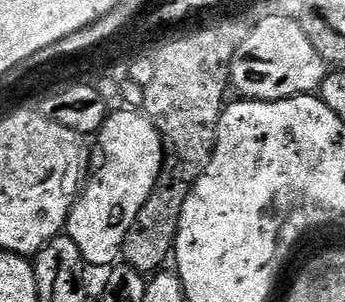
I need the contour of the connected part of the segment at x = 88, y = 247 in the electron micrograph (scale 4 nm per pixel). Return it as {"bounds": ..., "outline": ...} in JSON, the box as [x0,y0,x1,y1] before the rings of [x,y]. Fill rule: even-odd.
{"bounds":[66,109,165,268],"outline":[[[119,109],[121,110],[116,114],[115,111],[108,113],[107,119],[103,121],[103,129],[97,135],[99,146],[103,149],[103,163],[100,164],[99,171],[97,166],[93,177],[86,183],[83,193],[80,194],[67,217],[66,237],[71,238],[73,244],[77,244],[77,248],[81,248],[81,256],[88,267],[110,268],[116,265],[117,259],[123,253],[125,236],[129,228],[133,228],[133,220],[137,220],[137,212],[145,208],[145,200],[149,200],[159,174],[165,168],[163,137],[147,119],[147,115],[138,109]]]}

